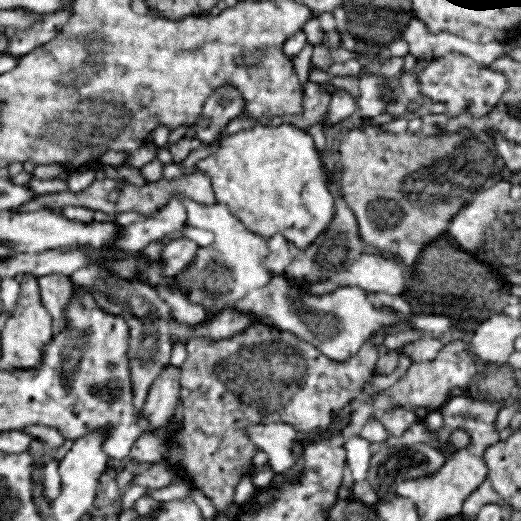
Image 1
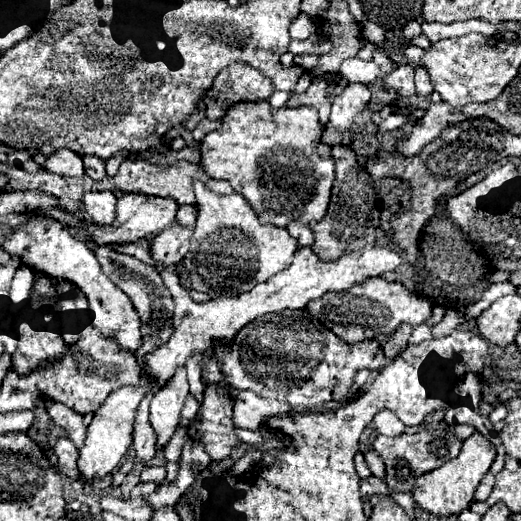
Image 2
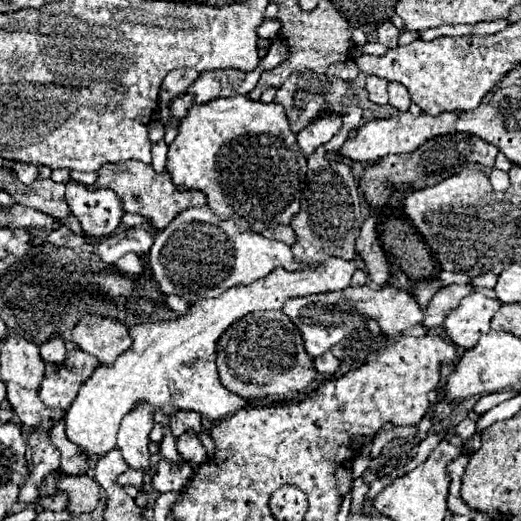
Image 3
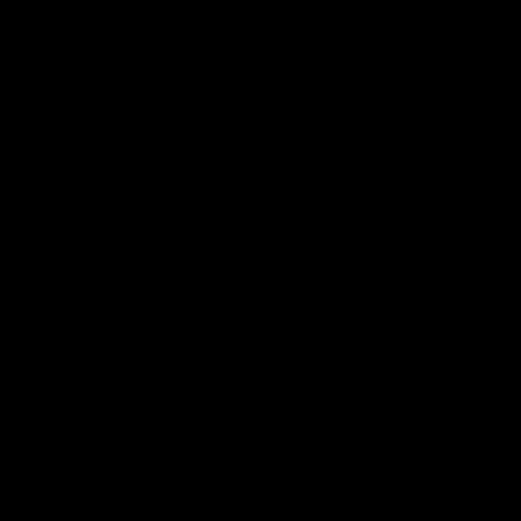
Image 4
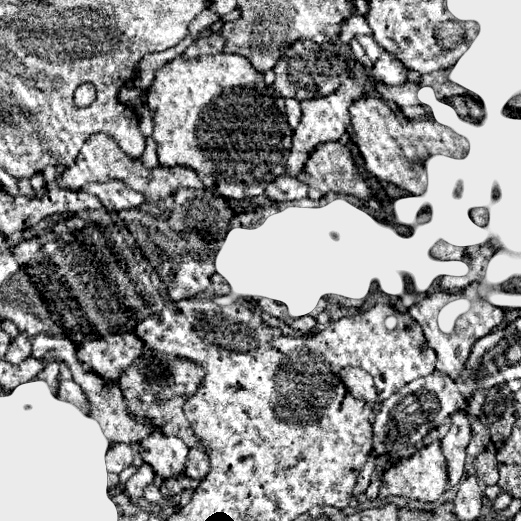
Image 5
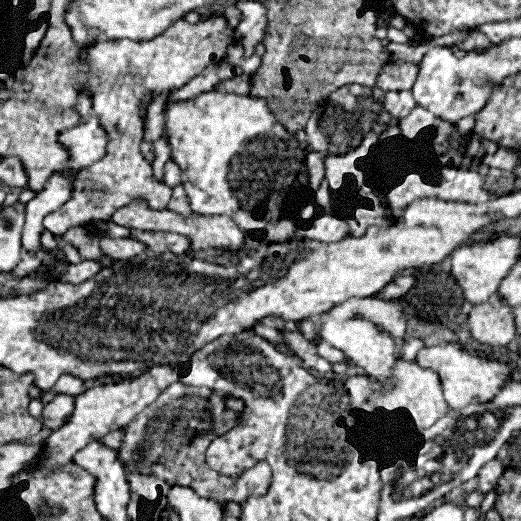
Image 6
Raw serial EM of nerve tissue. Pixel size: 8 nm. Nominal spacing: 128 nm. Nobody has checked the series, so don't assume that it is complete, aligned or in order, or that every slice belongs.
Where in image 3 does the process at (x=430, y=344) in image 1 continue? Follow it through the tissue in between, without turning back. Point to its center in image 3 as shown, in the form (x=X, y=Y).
(x=447, y=300)

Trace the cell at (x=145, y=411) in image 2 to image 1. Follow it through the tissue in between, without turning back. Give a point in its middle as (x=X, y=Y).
(x=149, y=317)

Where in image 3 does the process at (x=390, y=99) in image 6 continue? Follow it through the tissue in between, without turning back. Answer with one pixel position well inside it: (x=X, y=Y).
(x=378, y=90)

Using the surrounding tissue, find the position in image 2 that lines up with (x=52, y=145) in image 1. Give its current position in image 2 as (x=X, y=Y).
(x=64, y=124)

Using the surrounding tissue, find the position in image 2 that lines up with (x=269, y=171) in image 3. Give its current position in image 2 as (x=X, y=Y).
(x=294, y=173)

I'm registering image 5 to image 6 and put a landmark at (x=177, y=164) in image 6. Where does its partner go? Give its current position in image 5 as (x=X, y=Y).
(x=147, y=126)

